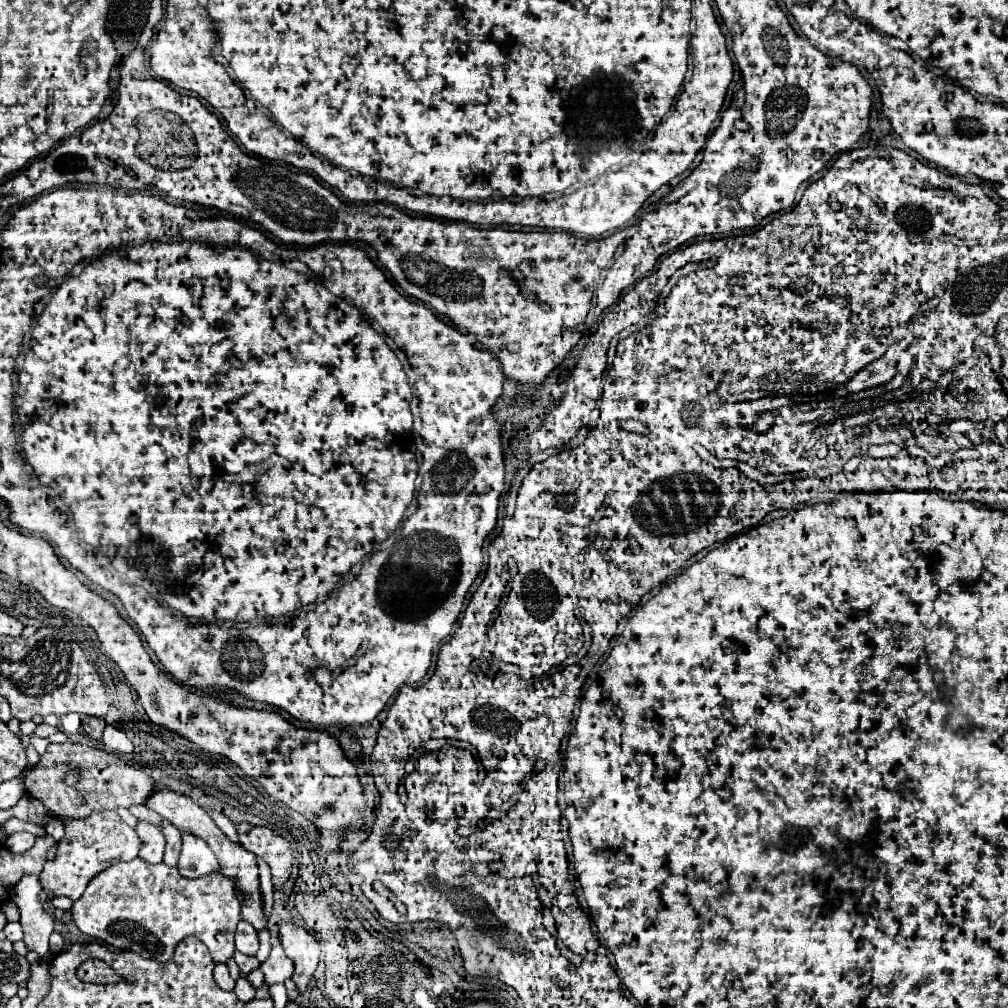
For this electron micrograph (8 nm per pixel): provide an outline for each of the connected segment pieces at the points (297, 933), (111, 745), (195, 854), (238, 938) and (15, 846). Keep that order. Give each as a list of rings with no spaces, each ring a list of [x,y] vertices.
[[[293,923],[281,925],[279,939],[285,949],[285,955],[295,963],[293,981],[303,993],[319,963],[319,943],[307,929]]]
[[[113,725],[105,727],[101,741],[103,741],[105,751],[109,751],[109,753],[115,753],[115,755],[131,755],[133,753],[133,743],[127,739],[127,735],[121,729],[117,729]]]
[[[183,833],[183,849],[177,867],[183,877],[201,877],[217,871],[217,861],[207,843],[191,833]]]
[[[241,921],[237,925],[237,933],[235,933],[235,947],[239,953],[243,955],[255,955],[259,949],[259,939],[257,939],[257,931],[247,925],[247,921]]]
[[[13,833],[5,841],[7,849],[11,849],[13,853],[29,851],[33,847],[33,843],[35,843],[35,835],[31,835],[31,833]]]

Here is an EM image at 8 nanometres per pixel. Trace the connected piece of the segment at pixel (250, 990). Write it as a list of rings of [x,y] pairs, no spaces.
[[[241,975],[239,979],[237,979],[237,985],[235,985],[235,995],[239,997],[239,1001],[253,1001],[255,999],[255,987],[251,987],[251,983]]]

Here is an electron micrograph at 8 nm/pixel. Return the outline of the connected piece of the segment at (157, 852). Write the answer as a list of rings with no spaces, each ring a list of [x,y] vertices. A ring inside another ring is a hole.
[[[139,821],[135,831],[139,833],[139,837],[143,841],[143,845],[139,849],[139,857],[147,863],[161,863],[163,849],[165,849],[165,837],[163,837],[161,829],[147,823],[147,821]]]

